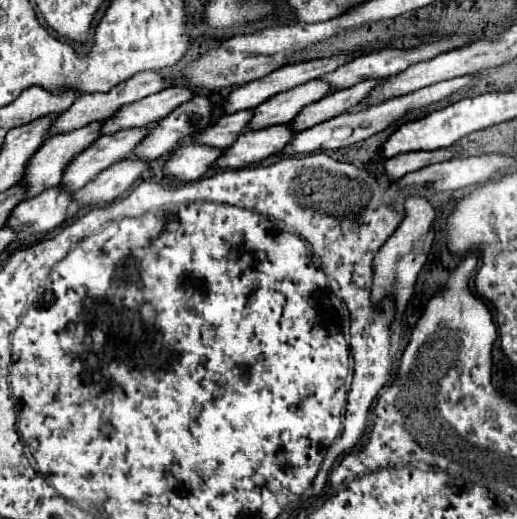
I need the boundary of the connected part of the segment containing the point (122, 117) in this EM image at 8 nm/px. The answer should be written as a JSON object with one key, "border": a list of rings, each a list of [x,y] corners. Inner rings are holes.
{"border":[[[172,86],[168,90],[162,90],[160,94],[152,94],[140,102],[134,102],[132,106],[124,106],[124,110],[118,110],[112,118],[104,120],[102,134],[154,124],[160,118],[166,118],[172,110],[176,110],[176,106],[188,102],[194,96],[194,90],[190,90],[188,86]]]}

